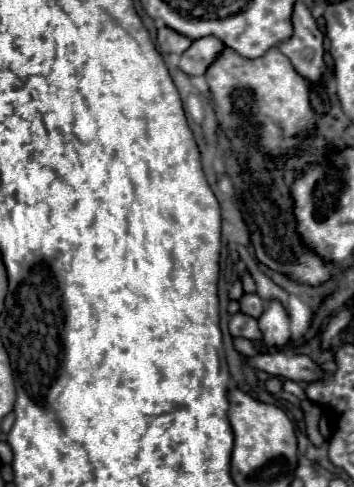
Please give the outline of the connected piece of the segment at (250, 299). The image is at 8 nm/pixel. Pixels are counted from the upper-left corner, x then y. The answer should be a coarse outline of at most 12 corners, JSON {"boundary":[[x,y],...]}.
{"boundary":[[256,293],[244,295],[240,311],[258,317],[264,311],[264,301]]}

